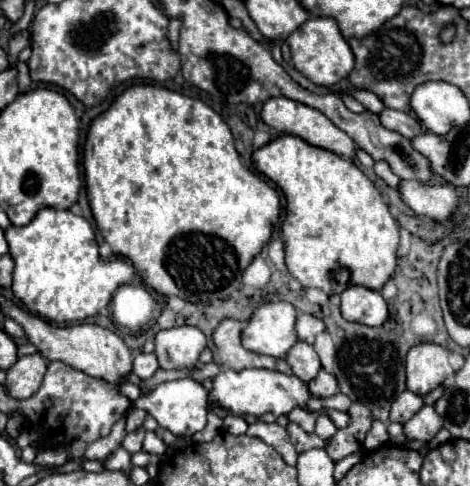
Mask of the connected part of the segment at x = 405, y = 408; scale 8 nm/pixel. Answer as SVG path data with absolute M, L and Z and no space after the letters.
M406 390L406 392L402 392L402 394L394 400L392 410L390 410L390 422L400 422L400 424L404 424L404 422L410 420L422 406L424 406L424 400L422 400L418 394Z

